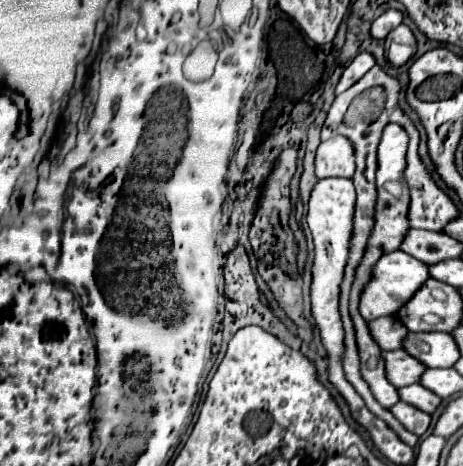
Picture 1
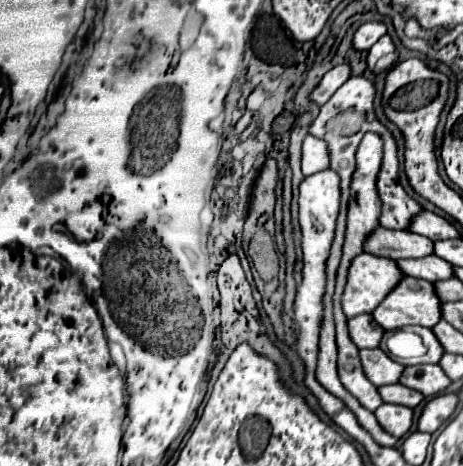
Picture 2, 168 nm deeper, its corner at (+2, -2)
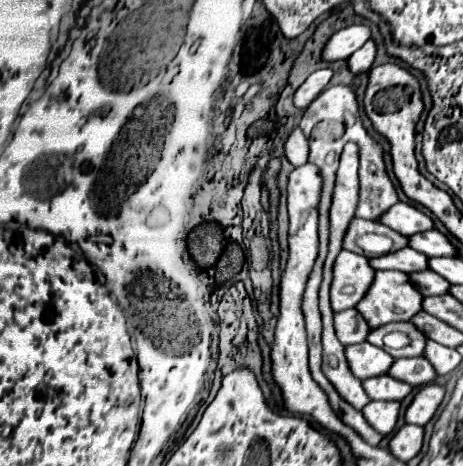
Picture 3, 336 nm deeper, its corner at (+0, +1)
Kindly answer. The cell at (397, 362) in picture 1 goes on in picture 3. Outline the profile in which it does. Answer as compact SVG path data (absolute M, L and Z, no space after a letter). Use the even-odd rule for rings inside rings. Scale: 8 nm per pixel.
M368 341L346 347L346 359L348 359L352 373L362 381L370 377L386 375L394 363L394 359L384 349L374 347Z

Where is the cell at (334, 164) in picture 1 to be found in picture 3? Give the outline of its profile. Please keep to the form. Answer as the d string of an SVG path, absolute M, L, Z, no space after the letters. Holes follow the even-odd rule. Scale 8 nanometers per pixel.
M298 127L288 137L284 149L286 149L286 157L288 157L288 161L292 165L304 165L304 163L308 163L308 141L306 141L304 133Z

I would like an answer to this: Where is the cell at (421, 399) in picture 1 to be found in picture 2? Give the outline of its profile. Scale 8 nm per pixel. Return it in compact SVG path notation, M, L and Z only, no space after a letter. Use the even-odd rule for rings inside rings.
M390 384L390 386L380 386L378 394L384 402L390 404L402 404L402 402L422 402L424 396L420 392L414 392L402 384Z

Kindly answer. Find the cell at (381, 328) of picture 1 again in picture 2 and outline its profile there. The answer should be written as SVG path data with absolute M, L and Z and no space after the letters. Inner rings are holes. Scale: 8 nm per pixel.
M360 314L348 318L348 334L358 348L376 348L384 330L378 328L378 324L374 324L374 318L370 314Z

